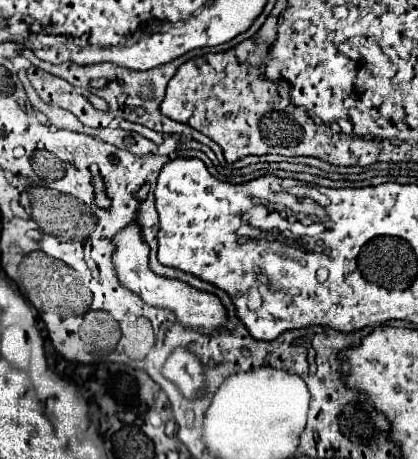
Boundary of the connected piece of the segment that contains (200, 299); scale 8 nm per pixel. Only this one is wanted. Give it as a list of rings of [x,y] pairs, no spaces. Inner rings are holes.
[[[132,220],[128,226],[118,230],[114,234],[114,238],[112,238],[112,246],[114,246],[114,250],[112,250],[112,264],[116,268],[120,284],[126,290],[134,292],[142,302],[146,302],[148,306],[172,310],[176,314],[178,322],[184,328],[190,328],[190,330],[200,330],[204,334],[214,334],[216,330],[224,330],[226,328],[226,322],[228,322],[226,308],[224,308],[224,304],[220,302],[220,298],[216,294],[196,290],[196,288],[192,288],[190,284],[186,284],[182,280],[164,278],[164,276],[158,276],[158,274],[154,274],[150,270],[150,266],[148,266],[150,248],[144,242],[144,236],[140,234],[138,220]]]

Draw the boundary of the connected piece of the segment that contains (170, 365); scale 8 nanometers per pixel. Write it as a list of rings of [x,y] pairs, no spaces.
[[[174,350],[170,358],[164,364],[162,374],[178,384],[180,392],[188,398],[194,398],[200,390],[204,390],[204,378],[202,378],[202,366],[194,354],[188,350]]]

